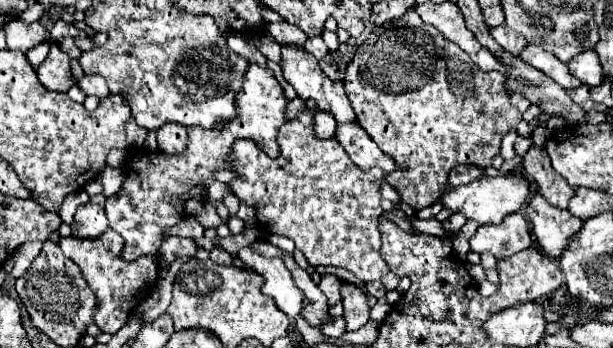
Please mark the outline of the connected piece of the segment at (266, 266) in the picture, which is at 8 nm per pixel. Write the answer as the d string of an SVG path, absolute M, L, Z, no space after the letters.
M249 246L241 248L237 254L249 268L259 272L265 278L263 294L271 296L275 300L275 306L287 314L289 320L295 320L301 316L303 310L303 294L295 286L289 270L285 268L283 260L279 258L263 258Z

